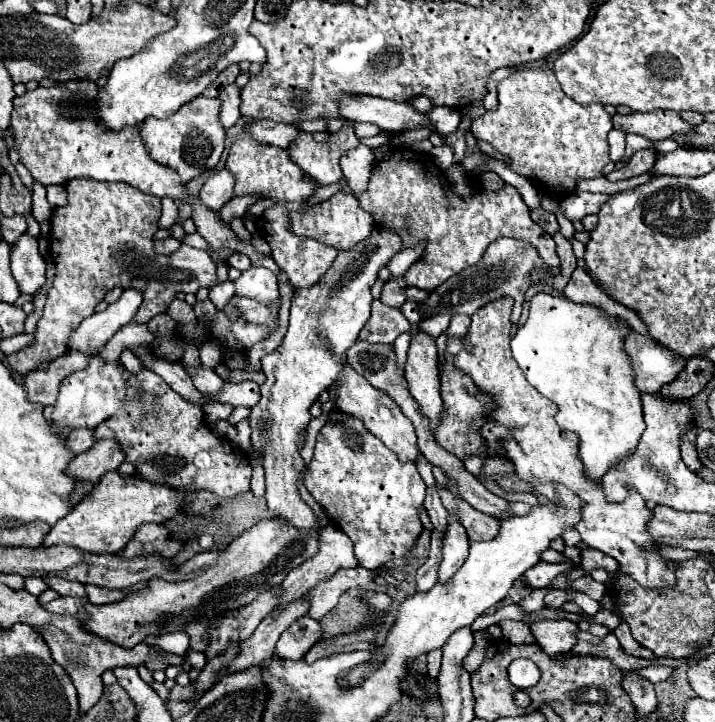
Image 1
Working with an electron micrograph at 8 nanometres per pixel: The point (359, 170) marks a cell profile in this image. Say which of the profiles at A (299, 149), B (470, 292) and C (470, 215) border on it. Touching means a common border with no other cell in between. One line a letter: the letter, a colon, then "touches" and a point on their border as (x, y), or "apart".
A: touches (342, 157)
B: apart
C: touches (368, 181)

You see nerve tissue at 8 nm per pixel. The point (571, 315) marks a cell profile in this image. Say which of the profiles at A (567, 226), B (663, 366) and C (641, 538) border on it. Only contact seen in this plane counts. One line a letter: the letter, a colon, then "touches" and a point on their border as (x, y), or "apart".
A: apart
B: touches (631, 362)
C: touches (556, 412)

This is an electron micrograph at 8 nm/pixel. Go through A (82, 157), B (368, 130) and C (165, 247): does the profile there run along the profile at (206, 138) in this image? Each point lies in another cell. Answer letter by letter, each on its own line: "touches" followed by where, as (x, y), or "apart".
A: touches (156, 160)
B: apart
C: apart

